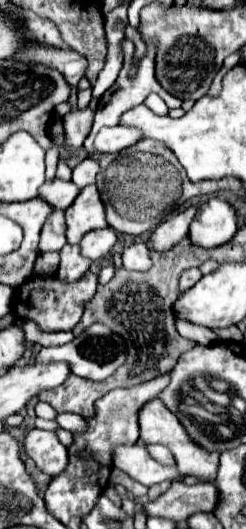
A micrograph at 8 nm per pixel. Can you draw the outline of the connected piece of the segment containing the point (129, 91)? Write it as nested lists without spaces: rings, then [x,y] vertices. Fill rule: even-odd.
[[[128,40],[122,42],[122,56],[124,56],[122,70],[120,70],[116,82],[112,84],[112,88],[108,88],[108,90],[102,94],[102,98],[98,100],[98,110],[96,110],[94,126],[92,126],[90,134],[88,134],[88,138],[84,140],[84,148],[86,148],[88,154],[94,154],[94,146],[92,146],[92,142],[94,142],[94,136],[98,134],[98,130],[104,128],[104,126],[116,126],[116,122],[120,120],[122,112],[126,112],[126,110],[130,110],[130,108],[134,108],[134,106],[140,106],[140,104],[146,100],[146,96],[148,96],[150,92],[156,92],[156,94],[168,104],[168,108],[180,108],[180,106],[182,106],[182,100],[178,100],[178,98],[166,94],[166,90],[164,90],[164,88],[158,84],[158,80],[154,78],[154,48],[148,46],[146,56],[140,60],[140,64],[138,64],[138,72],[136,72],[136,76],[134,76],[132,80],[128,78],[128,72],[130,72],[130,66],[132,66],[132,56],[134,56],[134,44],[132,44],[132,42],[128,42]]]

